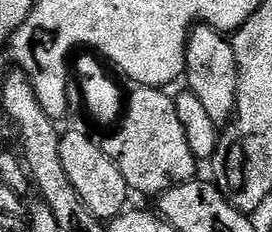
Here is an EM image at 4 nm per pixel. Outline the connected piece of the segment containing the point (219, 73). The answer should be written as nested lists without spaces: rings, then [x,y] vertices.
[[[198,24],[191,29],[190,40],[186,44],[185,85],[200,99],[200,104],[208,108],[214,125],[222,128],[234,117],[238,99],[238,65],[233,41],[223,31],[213,26]]]

